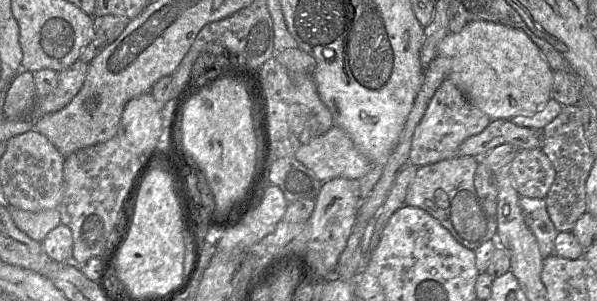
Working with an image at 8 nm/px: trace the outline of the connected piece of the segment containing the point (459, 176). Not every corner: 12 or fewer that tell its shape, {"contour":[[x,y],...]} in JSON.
{"contour":[[478,160],[420,166],[406,205],[472,251],[497,240],[474,186]]}

